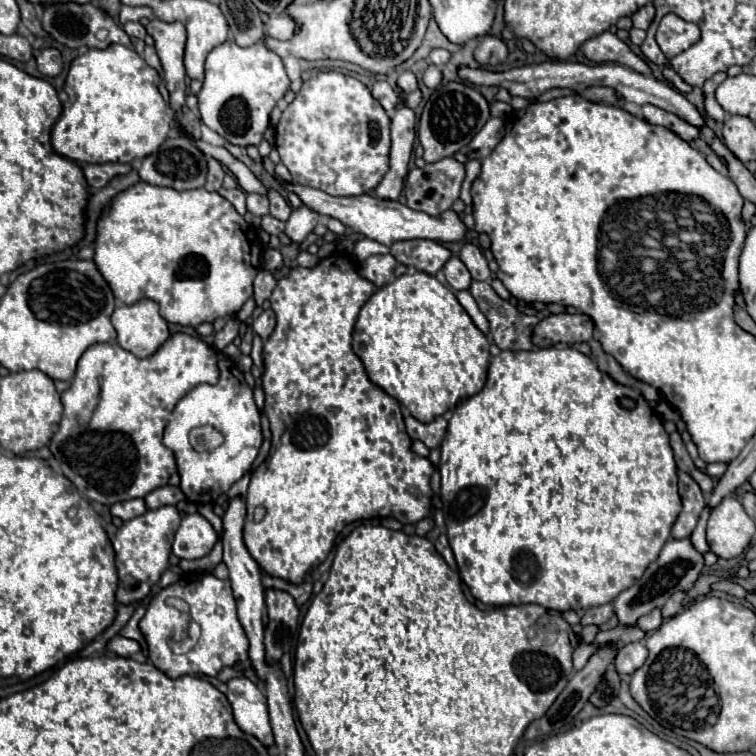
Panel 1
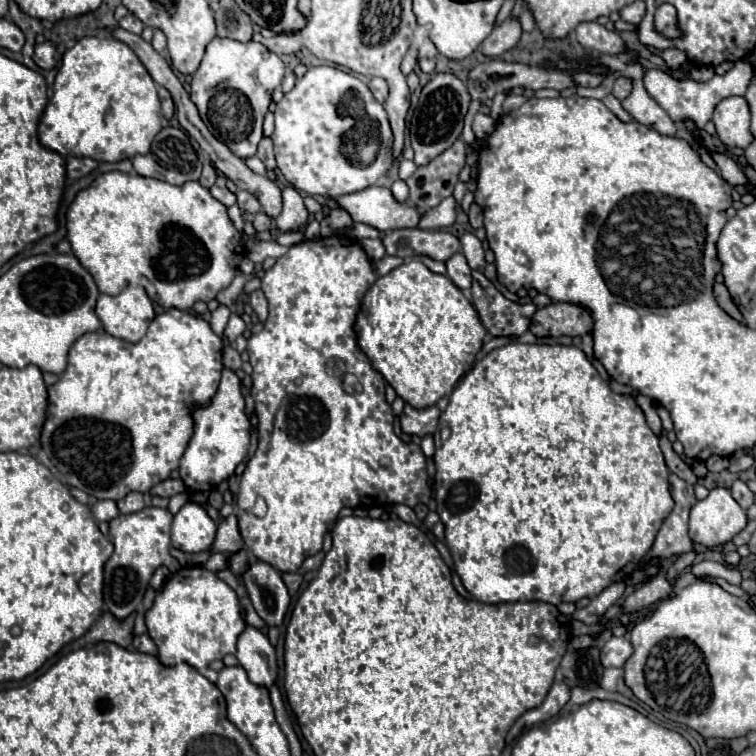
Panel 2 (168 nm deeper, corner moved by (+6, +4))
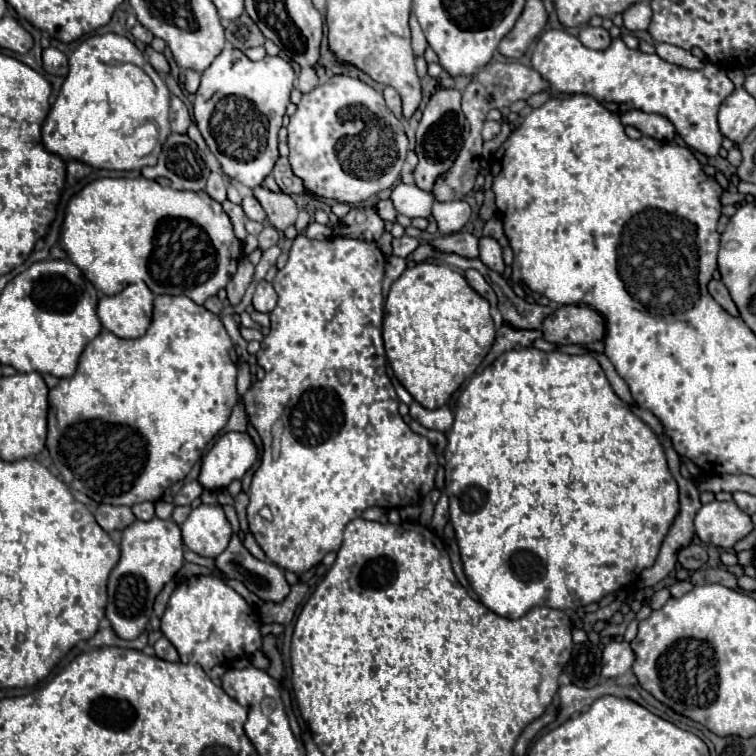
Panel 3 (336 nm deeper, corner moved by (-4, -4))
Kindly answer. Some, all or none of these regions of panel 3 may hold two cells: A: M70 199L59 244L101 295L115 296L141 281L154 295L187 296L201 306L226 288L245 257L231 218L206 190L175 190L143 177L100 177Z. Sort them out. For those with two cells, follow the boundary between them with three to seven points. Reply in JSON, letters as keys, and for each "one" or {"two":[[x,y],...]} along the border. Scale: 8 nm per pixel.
{"A":"one"}

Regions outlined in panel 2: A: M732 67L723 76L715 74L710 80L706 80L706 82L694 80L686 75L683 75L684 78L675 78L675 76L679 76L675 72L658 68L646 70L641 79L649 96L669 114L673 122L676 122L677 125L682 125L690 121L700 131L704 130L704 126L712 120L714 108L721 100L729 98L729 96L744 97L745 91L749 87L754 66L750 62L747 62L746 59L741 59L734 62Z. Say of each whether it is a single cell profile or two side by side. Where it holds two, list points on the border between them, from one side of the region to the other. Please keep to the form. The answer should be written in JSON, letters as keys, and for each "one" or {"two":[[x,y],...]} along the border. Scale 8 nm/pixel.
{"A":"one"}

